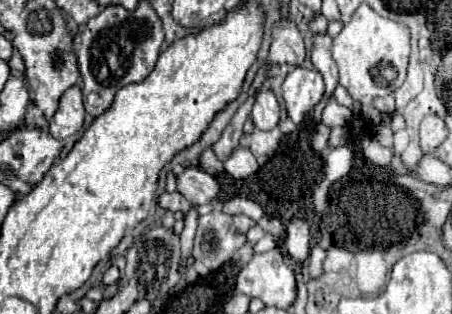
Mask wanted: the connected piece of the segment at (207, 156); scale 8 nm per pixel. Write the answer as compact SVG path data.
M211 146L201 154L201 168L207 170L207 172L211 172L211 174L219 174L223 170L221 160L215 156L215 152L213 152Z

